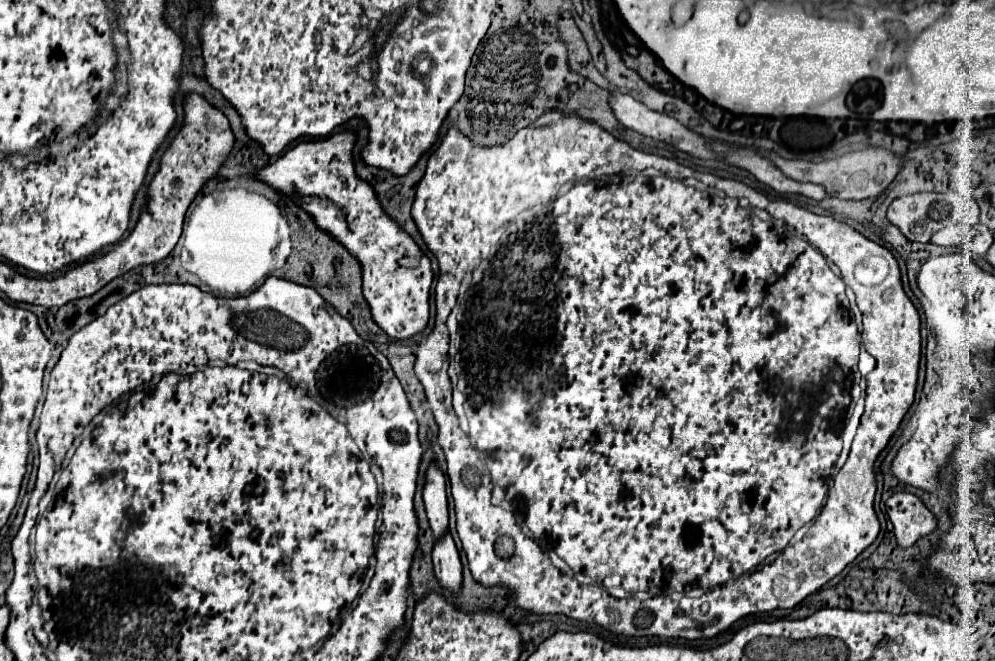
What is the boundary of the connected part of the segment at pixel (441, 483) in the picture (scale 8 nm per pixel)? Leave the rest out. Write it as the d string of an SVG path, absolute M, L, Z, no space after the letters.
M430 466L424 486L424 504L430 520L434 538L440 540L448 532L448 498L446 498L446 480L438 466Z

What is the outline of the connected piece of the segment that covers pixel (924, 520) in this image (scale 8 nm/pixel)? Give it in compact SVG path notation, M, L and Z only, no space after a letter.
M908 492L890 496L886 500L886 512L894 524L894 534L902 548L912 546L938 526L936 516L924 506L924 502Z

